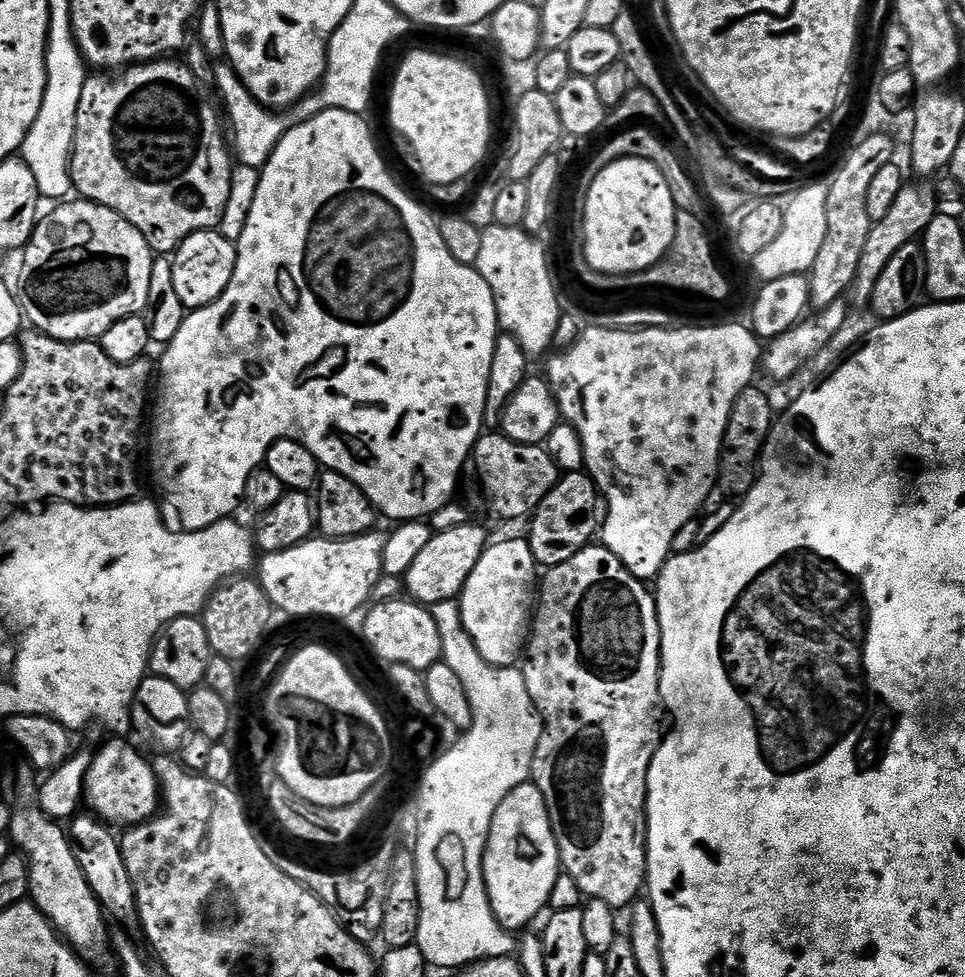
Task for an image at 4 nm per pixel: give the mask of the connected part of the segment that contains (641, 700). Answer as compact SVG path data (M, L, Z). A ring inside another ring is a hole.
M603 546L583 548L581 552L574 554L574 558L570 558L570 562L562 562L558 566L547 569L538 584L538 603L535 605L534 615L530 621L530 635L522 657L522 671L526 678L526 690L530 690L530 698L534 702L540 721L544 723L544 733L536 747L530 780L531 783L538 786L538 790L542 790L542 794L546 798L546 806L550 814L550 826L554 830L554 838L556 839L558 854L560 855L561 869L570 878L574 878L574 882L578 882L581 893L588 900L601 900L606 902L606 906L610 906L614 910L621 910L620 908L624 907L624 909L627 909L635 904L641 893L645 891L648 879L648 775L650 774L650 766L654 762L654 754L659 750L662 739L662 728L660 732L660 712L662 716L662 701L660 698L660 623L656 613L656 597L650 591L649 585L645 581L637 580L635 576L632 576L630 570L626 570L626 566L622 566L620 559L610 549Z

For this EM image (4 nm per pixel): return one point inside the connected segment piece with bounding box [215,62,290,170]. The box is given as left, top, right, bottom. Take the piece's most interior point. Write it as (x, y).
(256, 130)

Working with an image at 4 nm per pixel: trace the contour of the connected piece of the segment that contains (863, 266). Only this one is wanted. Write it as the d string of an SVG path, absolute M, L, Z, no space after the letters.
M916 182L920 184L905 183L904 189L894 201L894 206L886 213L882 222L872 225L870 234L866 238L866 246L862 249L862 256L858 258L856 280L850 287L850 300L858 309L869 307L874 286L878 286L878 278L882 278L882 270L886 270L886 262L902 250L902 246L913 243L930 226L930 222L938 215L936 208L936 192L931 183Z

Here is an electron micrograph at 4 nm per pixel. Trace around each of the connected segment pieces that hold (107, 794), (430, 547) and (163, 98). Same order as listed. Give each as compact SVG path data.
M108 738L100 749L97 747L84 779L83 799L87 807L89 804L91 811L108 826L144 824L157 815L162 804L157 769L153 765L151 768L147 758L128 742L124 738Z
M476 522L454 525L452 529L445 532L435 533L402 578L407 595L417 604L425 606L457 599L466 586L466 578L474 574L474 566L478 566L478 558L482 558L489 543L487 530Z
M161 58L149 60L147 64L133 64L115 74L92 74L89 75L86 86L82 86L82 98L78 102L78 126L74 130L74 146L72 147L72 187L83 199L106 206L114 210L114 214L126 218L126 222L130 222L130 226L134 226L134 230L138 230L138 234L146 238L153 253L175 253L176 247L190 234L219 229L220 219L228 208L228 199L232 196L234 156L230 151L229 141L226 139L226 128L222 123L221 113L218 108L218 113L216 113L216 108L208 101L208 96L209 93L200 85L198 78L194 78L187 63L180 61L179 64L176 58Z

